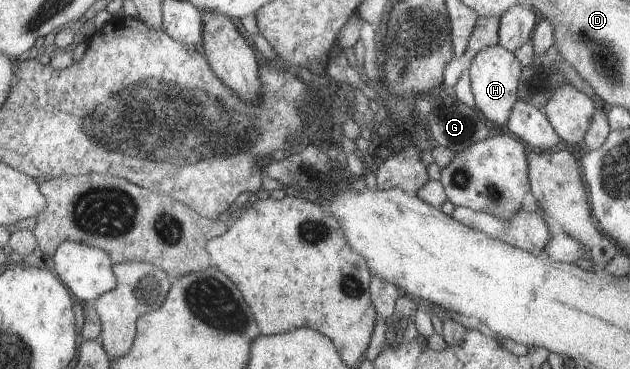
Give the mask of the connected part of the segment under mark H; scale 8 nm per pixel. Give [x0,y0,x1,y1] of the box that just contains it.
[468,44,523,126]

